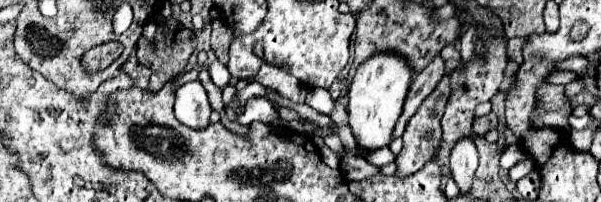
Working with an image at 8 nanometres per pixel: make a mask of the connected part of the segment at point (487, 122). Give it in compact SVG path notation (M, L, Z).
M491 112L487 117L477 117L477 119L473 121L473 131L475 131L477 135L485 135L489 129L494 129L497 125L497 117Z

